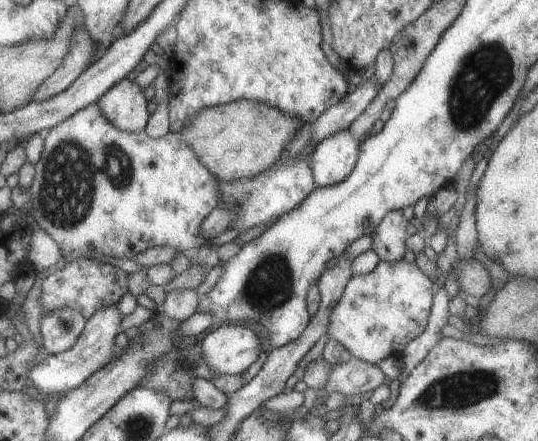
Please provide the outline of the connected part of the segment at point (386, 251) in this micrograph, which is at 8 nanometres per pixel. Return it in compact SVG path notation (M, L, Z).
M402 209L389 210L371 234L371 248L380 261L397 261L404 254L407 220L401 213Z

